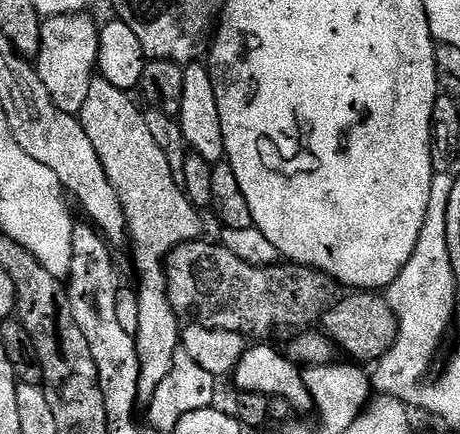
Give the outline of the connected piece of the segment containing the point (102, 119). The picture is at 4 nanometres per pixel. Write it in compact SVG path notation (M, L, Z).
M96 78L89 86L81 123L105 166L105 174L109 174L109 182L113 182L121 198L130 235L135 235L135 272L139 275L140 304L140 322L134 333L139 354L138 399L149 402L155 396L157 386L161 386L173 370L175 358L181 352L181 316L171 304L165 257L179 244L200 239L203 224L195 205L177 183L169 158L165 158L165 150L161 150L153 134L149 134L146 115L142 111L139 113L131 98L112 83Z

